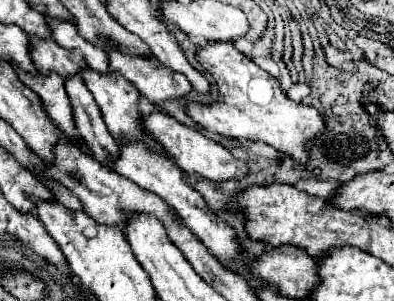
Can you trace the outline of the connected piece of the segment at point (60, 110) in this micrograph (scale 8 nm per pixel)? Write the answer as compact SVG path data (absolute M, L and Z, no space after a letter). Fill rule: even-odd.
M20 73L20 77L26 87L34 89L40 95L42 105L46 105L46 113L50 113L50 117L54 117L54 123L62 125L62 129L66 129L66 133L74 133L74 137L78 137L78 133L74 129L70 99L64 91L62 77L38 75L38 81L34 81L34 77L26 77L26 73Z

